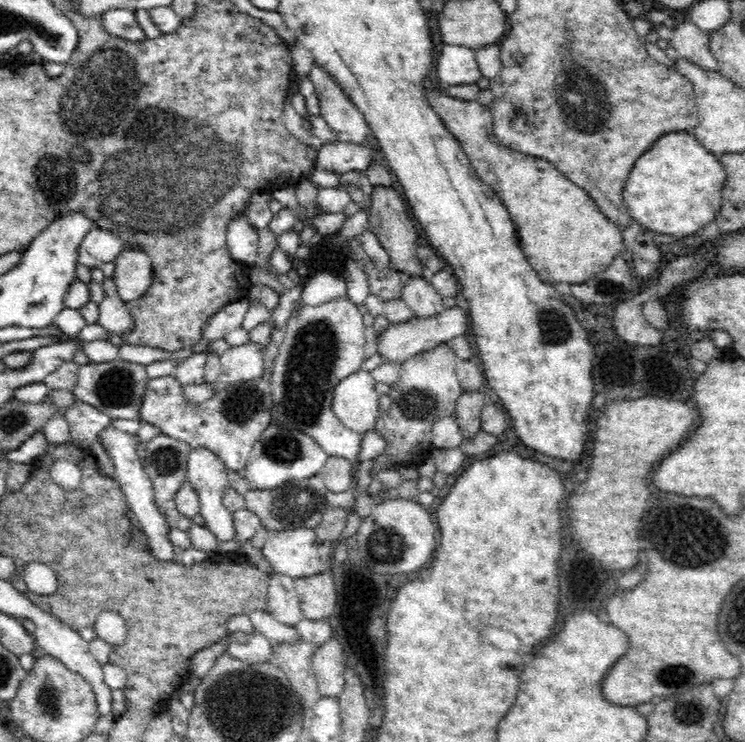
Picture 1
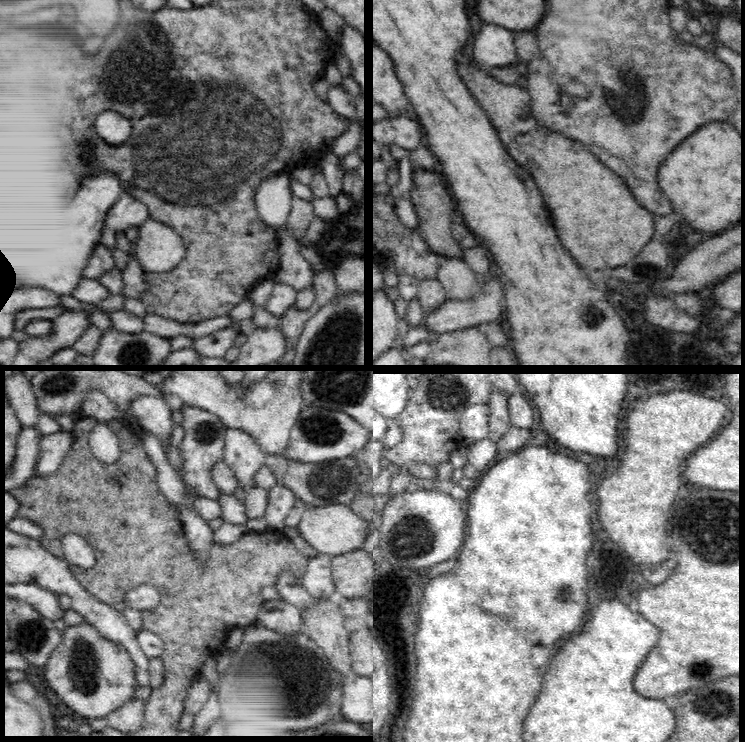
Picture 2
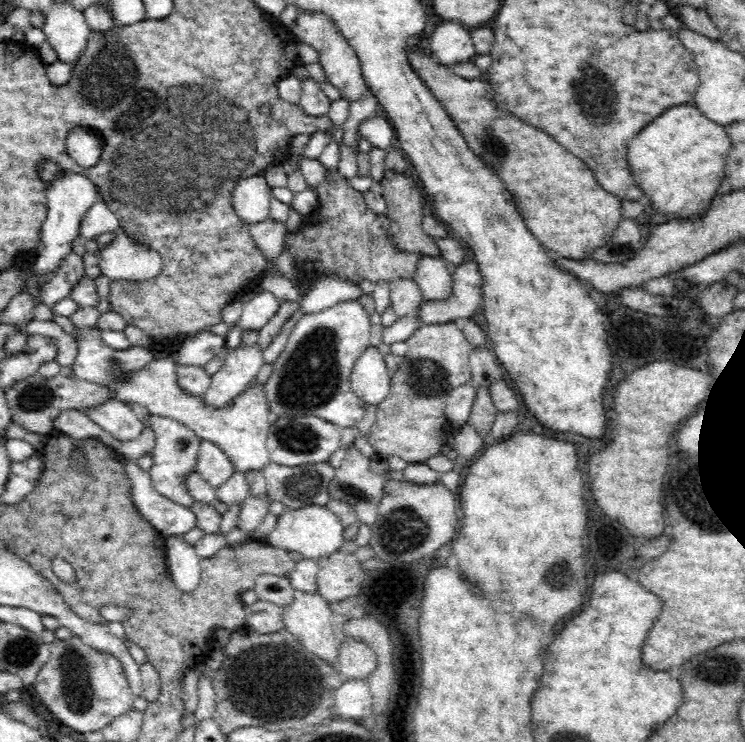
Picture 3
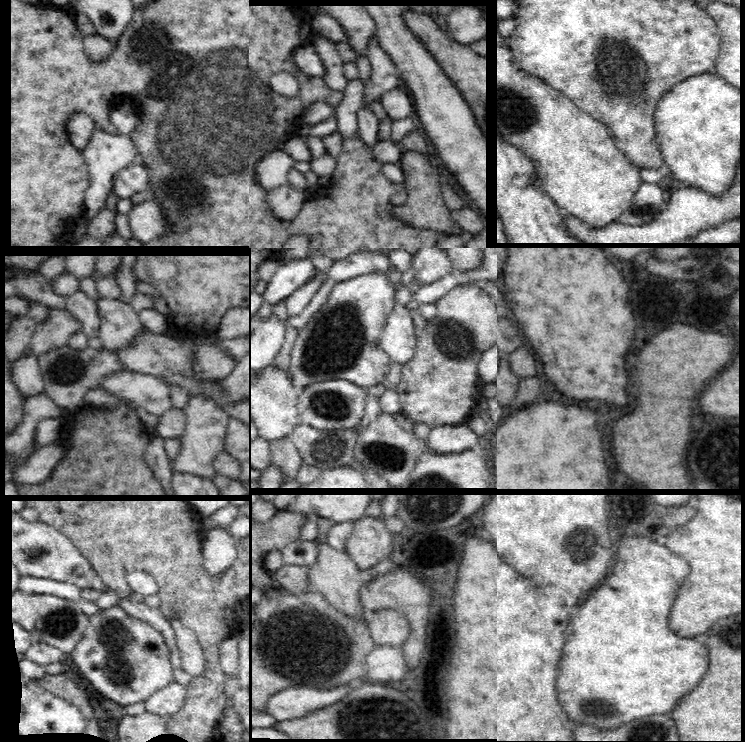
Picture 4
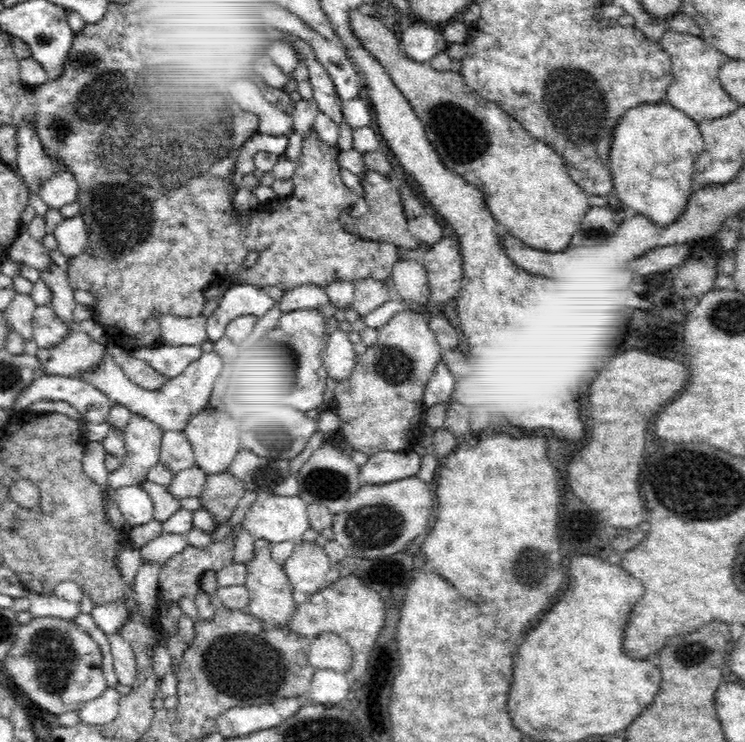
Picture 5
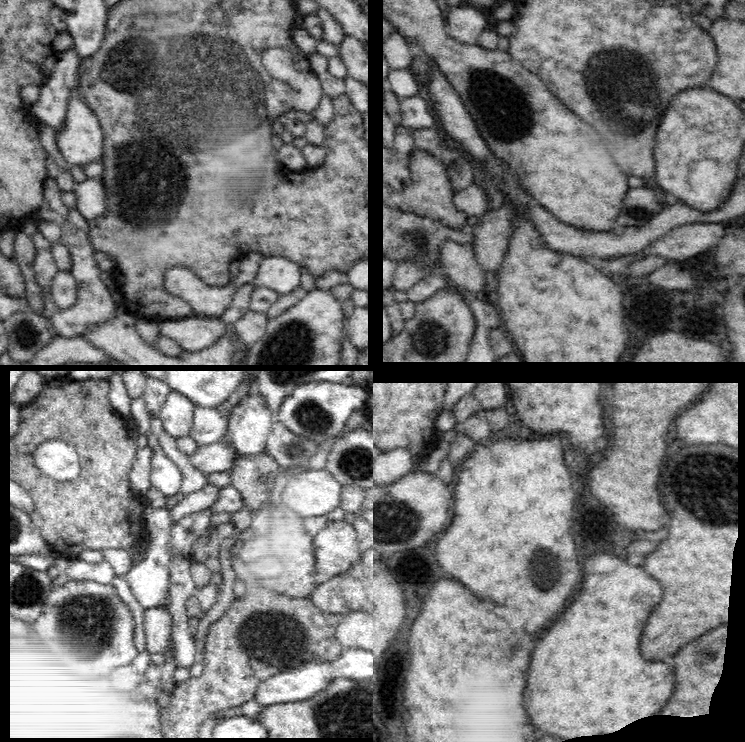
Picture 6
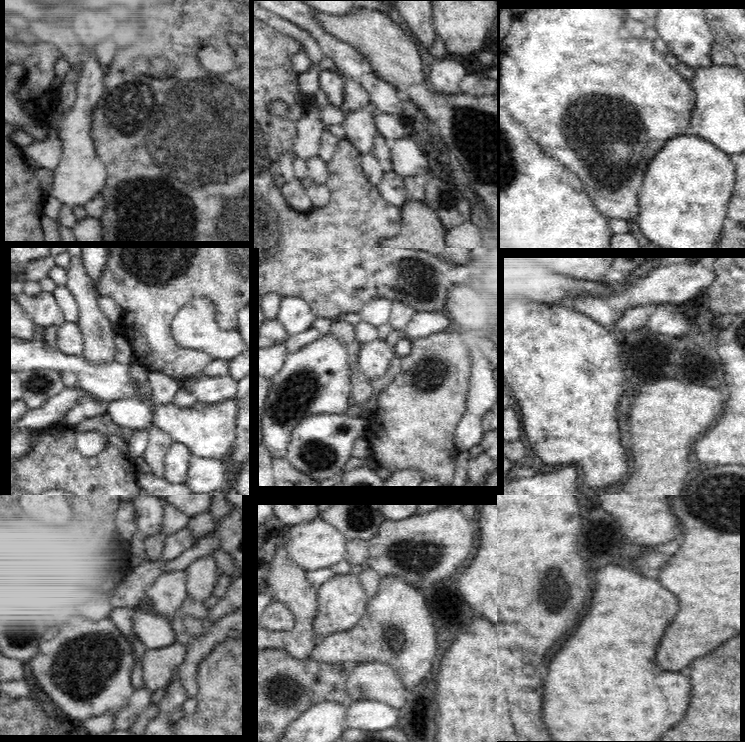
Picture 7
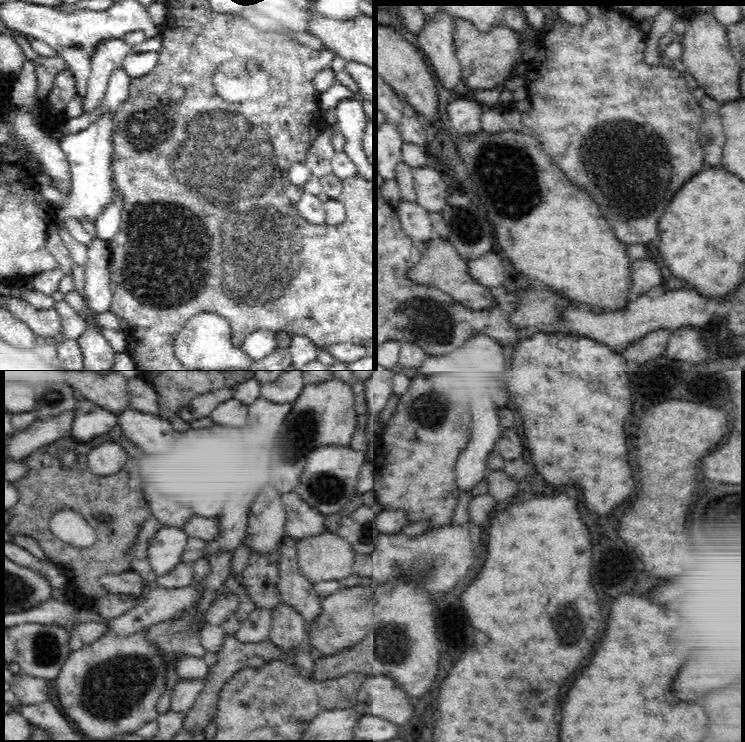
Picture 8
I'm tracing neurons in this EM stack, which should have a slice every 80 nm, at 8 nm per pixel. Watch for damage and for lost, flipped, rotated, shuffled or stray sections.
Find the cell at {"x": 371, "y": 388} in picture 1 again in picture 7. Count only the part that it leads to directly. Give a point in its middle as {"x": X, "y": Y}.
{"x": 376, "y": 356}

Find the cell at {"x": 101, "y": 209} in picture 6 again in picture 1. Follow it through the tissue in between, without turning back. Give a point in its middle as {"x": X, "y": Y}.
{"x": 133, "y": 277}

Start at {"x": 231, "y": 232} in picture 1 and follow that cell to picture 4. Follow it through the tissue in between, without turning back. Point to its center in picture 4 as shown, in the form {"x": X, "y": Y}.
{"x": 271, "y": 171}

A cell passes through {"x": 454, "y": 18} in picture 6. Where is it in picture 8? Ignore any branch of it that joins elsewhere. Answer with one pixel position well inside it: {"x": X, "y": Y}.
{"x": 463, "y": 114}

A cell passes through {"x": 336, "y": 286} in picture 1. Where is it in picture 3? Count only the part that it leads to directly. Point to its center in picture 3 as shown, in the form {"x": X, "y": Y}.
{"x": 332, "y": 290}

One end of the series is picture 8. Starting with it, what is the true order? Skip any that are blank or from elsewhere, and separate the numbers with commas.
8, 7, 6, 5, 4, 3, 2, 1

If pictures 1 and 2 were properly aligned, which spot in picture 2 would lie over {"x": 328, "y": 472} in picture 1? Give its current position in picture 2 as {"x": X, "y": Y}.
{"x": 367, "y": 448}

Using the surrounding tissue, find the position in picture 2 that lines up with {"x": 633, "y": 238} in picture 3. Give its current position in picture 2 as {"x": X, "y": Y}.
{"x": 660, "y": 257}

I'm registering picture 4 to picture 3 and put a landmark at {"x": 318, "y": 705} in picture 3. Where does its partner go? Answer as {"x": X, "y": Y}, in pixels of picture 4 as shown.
{"x": 348, "y": 669}

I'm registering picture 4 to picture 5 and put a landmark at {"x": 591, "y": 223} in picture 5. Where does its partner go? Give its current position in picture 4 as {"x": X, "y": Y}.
{"x": 640, "y": 200}

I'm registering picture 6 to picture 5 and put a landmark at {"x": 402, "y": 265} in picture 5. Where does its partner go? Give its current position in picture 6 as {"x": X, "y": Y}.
{"x": 444, "y": 238}

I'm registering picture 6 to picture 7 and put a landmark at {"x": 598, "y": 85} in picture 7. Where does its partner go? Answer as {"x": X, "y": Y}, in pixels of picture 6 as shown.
{"x": 617, "y": 40}

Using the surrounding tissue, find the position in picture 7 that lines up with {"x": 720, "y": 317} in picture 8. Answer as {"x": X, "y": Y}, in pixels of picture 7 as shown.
{"x": 703, "y": 292}

